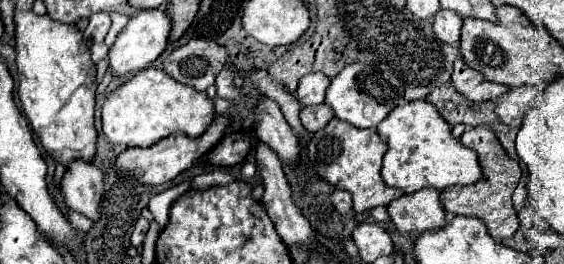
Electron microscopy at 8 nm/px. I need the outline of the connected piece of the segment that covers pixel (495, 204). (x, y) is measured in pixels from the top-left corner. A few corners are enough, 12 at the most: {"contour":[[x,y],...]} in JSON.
{"contour":[[486,125],[460,141],[484,177],[444,189],[444,209],[482,219],[494,241],[520,227],[512,202],[519,163]]}

